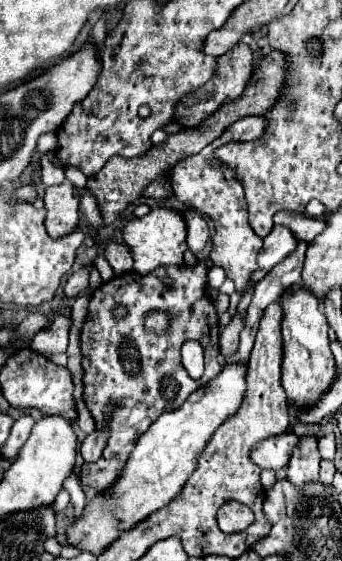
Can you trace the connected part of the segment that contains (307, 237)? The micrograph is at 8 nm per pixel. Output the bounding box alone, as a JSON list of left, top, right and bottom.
[274,212,326,244]

